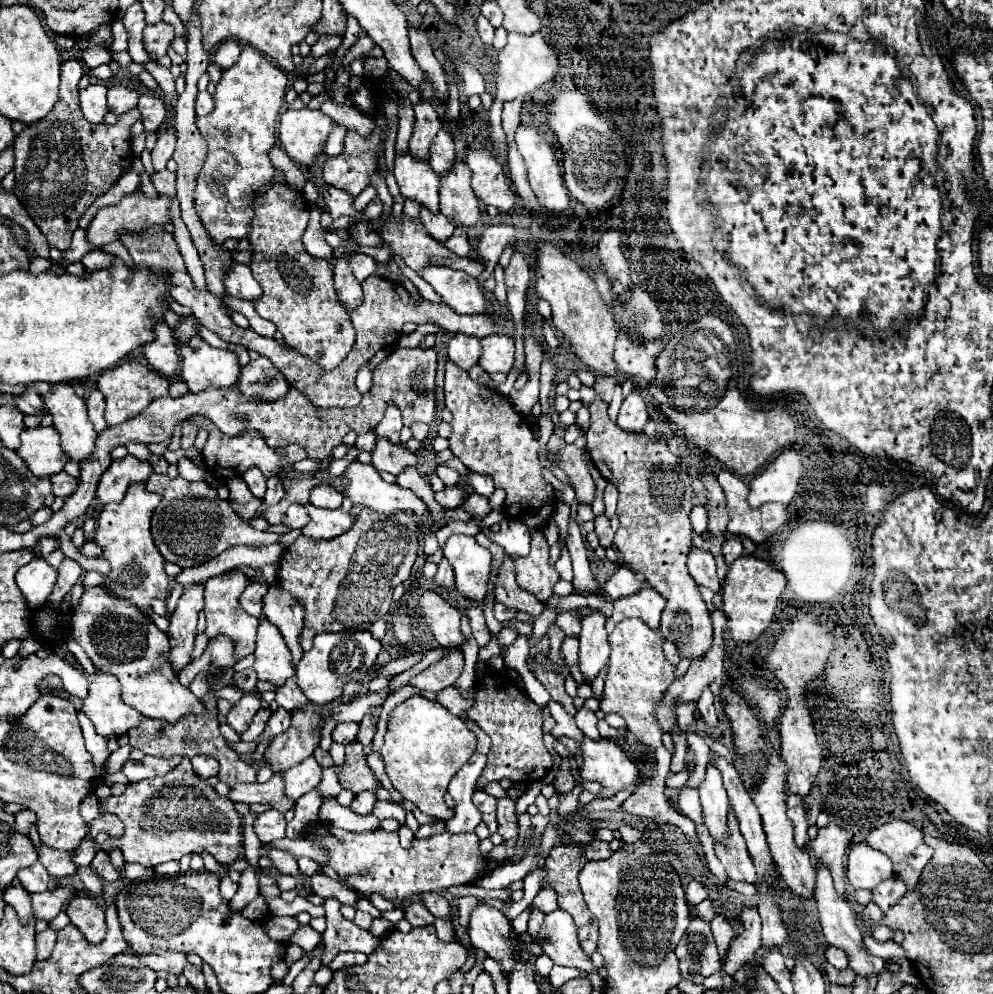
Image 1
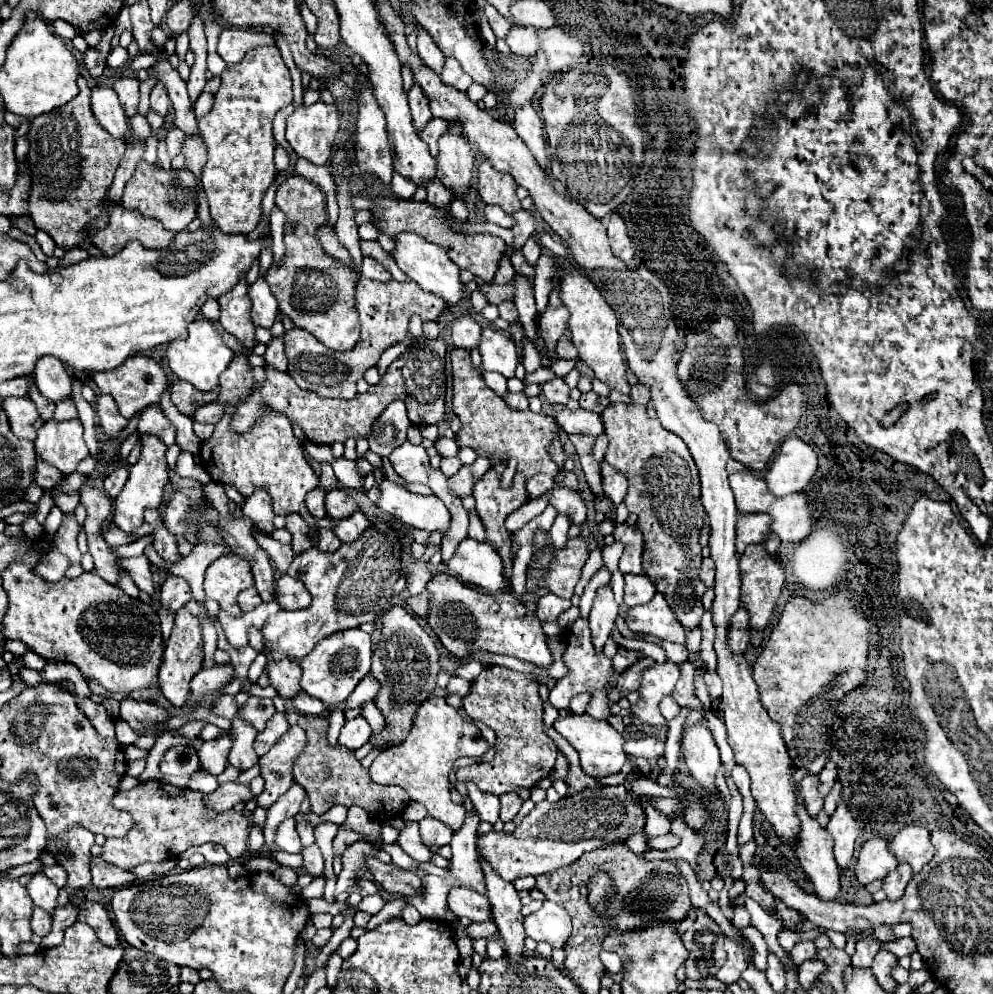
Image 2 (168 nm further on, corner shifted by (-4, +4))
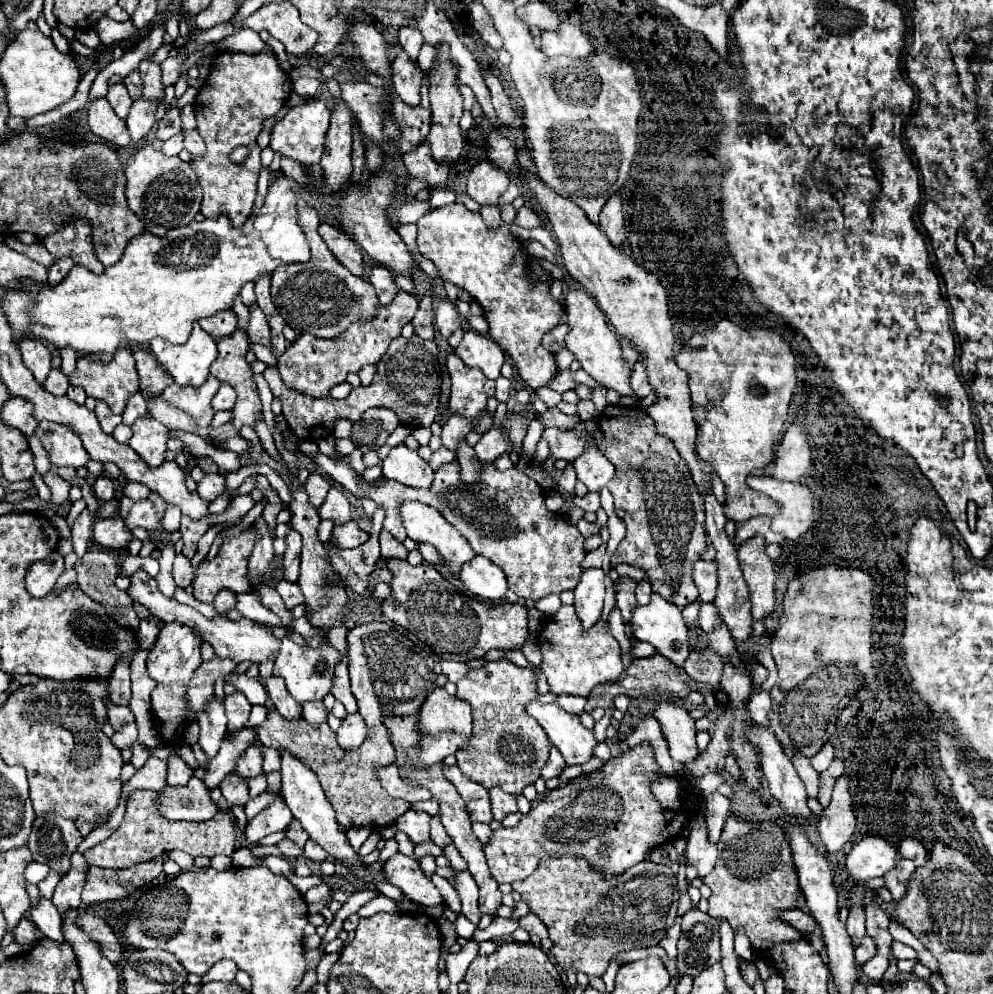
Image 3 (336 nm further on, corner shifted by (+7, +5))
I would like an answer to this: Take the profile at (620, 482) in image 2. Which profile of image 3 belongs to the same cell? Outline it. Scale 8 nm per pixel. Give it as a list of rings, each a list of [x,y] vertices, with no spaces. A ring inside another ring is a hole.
[[[590,419],[584,423],[584,429],[588,431],[588,447],[584,449],[584,455],[574,459],[574,471],[578,479],[588,487],[588,491],[600,491],[608,485],[608,481],[614,479],[616,469],[614,465],[604,457],[604,453],[596,447],[594,441],[594,429],[598,429],[596,419]]]

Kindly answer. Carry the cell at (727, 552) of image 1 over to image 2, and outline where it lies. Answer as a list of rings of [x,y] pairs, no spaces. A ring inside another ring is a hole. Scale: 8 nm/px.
[[[737,514],[737,554],[741,554],[749,544],[765,542],[771,534],[771,516],[767,514]]]

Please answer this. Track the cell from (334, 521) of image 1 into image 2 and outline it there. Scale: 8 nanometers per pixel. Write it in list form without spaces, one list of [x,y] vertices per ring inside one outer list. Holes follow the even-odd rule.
[[[355,512],[355,516],[351,516],[349,520],[333,520],[333,532],[339,536],[341,542],[355,542],[363,536],[363,532],[369,528],[369,520],[361,514],[361,512]]]

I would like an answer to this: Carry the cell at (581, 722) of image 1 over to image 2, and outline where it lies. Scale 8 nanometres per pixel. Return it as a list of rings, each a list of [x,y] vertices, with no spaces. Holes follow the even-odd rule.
[[[577,618],[575,624],[565,632],[563,642],[567,644],[567,650],[563,652],[563,662],[569,668],[569,686],[573,686],[573,692],[589,692],[591,694],[591,702],[587,708],[587,714],[599,720],[607,720],[611,716],[609,704],[607,704],[607,690],[615,688],[615,684],[619,682],[619,674],[613,670],[613,662],[603,654],[603,652],[595,652],[593,644],[591,644],[591,632],[589,632],[589,624],[585,618]]]

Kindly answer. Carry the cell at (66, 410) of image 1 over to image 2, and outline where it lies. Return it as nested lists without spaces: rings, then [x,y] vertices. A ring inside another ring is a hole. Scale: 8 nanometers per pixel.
[[[43,356],[35,364],[35,384],[39,392],[57,402],[65,396],[71,396],[71,376],[65,364],[55,356]]]

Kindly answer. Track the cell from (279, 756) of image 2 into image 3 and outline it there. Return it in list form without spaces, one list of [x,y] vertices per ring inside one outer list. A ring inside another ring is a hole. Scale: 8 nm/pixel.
[[[252,745],[248,747],[248,751],[240,757],[240,761],[236,763],[236,771],[244,777],[258,777],[264,773],[262,769],[262,763],[264,763],[264,755],[262,755],[262,749],[258,745]]]

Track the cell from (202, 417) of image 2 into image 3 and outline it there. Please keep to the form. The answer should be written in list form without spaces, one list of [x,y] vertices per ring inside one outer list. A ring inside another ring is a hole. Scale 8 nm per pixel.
[[[222,383],[220,389],[218,389],[218,393],[216,393],[214,399],[212,399],[212,409],[214,409],[214,411],[232,409],[232,407],[234,407],[234,401],[236,401],[236,393],[234,393],[234,389],[232,389],[230,385]]]

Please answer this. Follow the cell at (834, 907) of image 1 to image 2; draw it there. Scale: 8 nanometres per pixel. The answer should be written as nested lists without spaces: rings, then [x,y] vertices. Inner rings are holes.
[[[797,788],[797,808],[795,808],[795,814],[799,816],[801,820],[801,830],[797,834],[797,844],[795,844],[795,854],[803,866],[803,870],[807,872],[807,876],[811,878],[811,882],[815,884],[815,892],[821,900],[835,900],[839,896],[839,890],[841,890],[841,884],[839,884],[839,866],[835,862],[835,856],[833,856],[833,838],[829,836],[829,832],[825,828],[819,826],[817,818],[811,818],[805,810],[805,804],[803,804],[803,796],[801,796],[801,790]]]

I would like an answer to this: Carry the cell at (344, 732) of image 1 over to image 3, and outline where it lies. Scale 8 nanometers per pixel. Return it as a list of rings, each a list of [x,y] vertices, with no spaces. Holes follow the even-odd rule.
[[[360,713],[346,715],[342,727],[336,733],[336,739],[344,749],[356,749],[362,745],[362,741],[366,739],[366,723],[360,717]]]

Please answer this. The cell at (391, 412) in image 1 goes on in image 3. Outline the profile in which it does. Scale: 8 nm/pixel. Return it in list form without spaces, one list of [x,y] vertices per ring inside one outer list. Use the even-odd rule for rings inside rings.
[[[368,409],[364,417],[354,423],[350,439],[362,453],[378,451],[398,425],[400,421],[392,409]]]

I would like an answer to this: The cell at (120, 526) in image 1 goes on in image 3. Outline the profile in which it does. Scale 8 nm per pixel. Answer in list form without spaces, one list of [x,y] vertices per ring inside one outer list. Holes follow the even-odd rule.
[[[142,417],[132,425],[132,439],[128,445],[148,463],[150,467],[158,467],[164,461],[166,455],[166,441],[168,441],[168,429],[162,423],[156,423],[152,417]]]

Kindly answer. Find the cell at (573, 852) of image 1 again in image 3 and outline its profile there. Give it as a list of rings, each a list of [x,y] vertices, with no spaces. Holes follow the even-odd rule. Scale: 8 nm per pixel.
[[[580,857],[544,859],[534,875],[524,881],[516,881],[512,889],[522,895],[522,899],[530,905],[530,911],[540,915],[540,919],[548,927],[550,939],[554,943],[550,953],[556,963],[566,971],[582,971],[592,977],[600,977],[618,951],[658,945],[660,939],[664,939],[666,931],[674,925],[678,909],[676,875],[668,865],[658,865],[652,861],[642,861],[640,865],[636,863],[628,871],[624,871],[624,875],[606,877],[602,875],[602,871],[596,871],[596,867]]]

